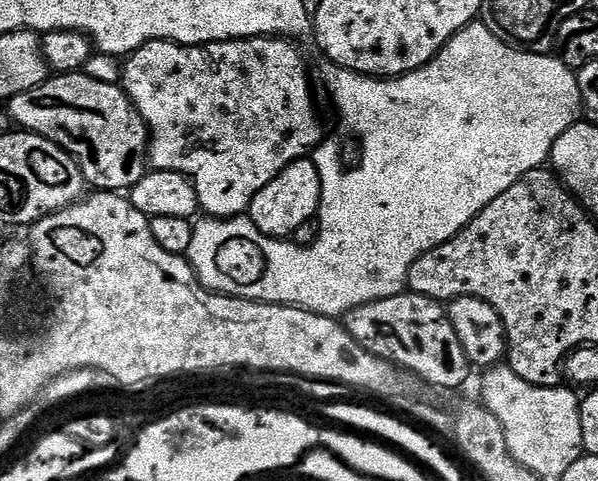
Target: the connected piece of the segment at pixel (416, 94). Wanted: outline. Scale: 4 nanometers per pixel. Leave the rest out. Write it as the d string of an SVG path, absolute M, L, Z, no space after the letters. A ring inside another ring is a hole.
M473 24L467 26L464 30L460 30L454 35L449 42L447 42L442 49L436 53L435 58L431 58L424 66L419 66L417 70L413 70L410 74L401 74L399 76L393 76L390 78L381 78L379 76L369 76L366 74L360 74L356 70L348 70L345 66L338 66L335 64L325 65L324 70L324 82L328 85L328 94L332 97L332 102L336 105L336 114L340 119L336 122L336 131L332 135L325 137L321 141L320 145L316 147L314 151L314 161L318 172L320 173L320 183L322 184L322 196L320 197L320 212L319 220L321 222L321 234L317 238L317 242L312 246L298 246L292 240L281 240L279 238L266 238L258 227L254 225L251 218L247 216L241 216L238 218L214 218L211 216L204 216L199 219L194 225L194 240L190 240L190 248L186 255L189 262L192 263L192 269L196 271L197 279L200 285L205 286L208 290L211 290L217 294L228 294L231 298L249 298L252 302L270 302L273 304L279 304L281 306L300 306L304 310L309 310L315 314L324 314L328 318L339 319L341 316L347 316L347 314L354 308L358 308L362 304L370 304L371 302L377 302L383 298L389 298L395 294L405 293L408 285L408 273L410 268L414 264L414 260L418 260L426 252L430 252L434 248L438 248L442 244L446 244L452 239L452 237L458 232L462 232L472 221L475 220L486 207L494 200L498 200L498 196L502 196L502 192L506 192L514 185L519 178L525 178L531 170L541 169L551 159L552 149L554 144L562 132L566 132L566 128L570 128L576 121L578 121L578 115L581 113L582 107L580 105L580 85L576 83L577 71L573 67L567 66L565 62L559 58L559 56L553 56L552 54L527 54L525 50L512 50L506 44L502 44L502 40L498 40L498 36L494 36L494 32L488 30L487 25Z

